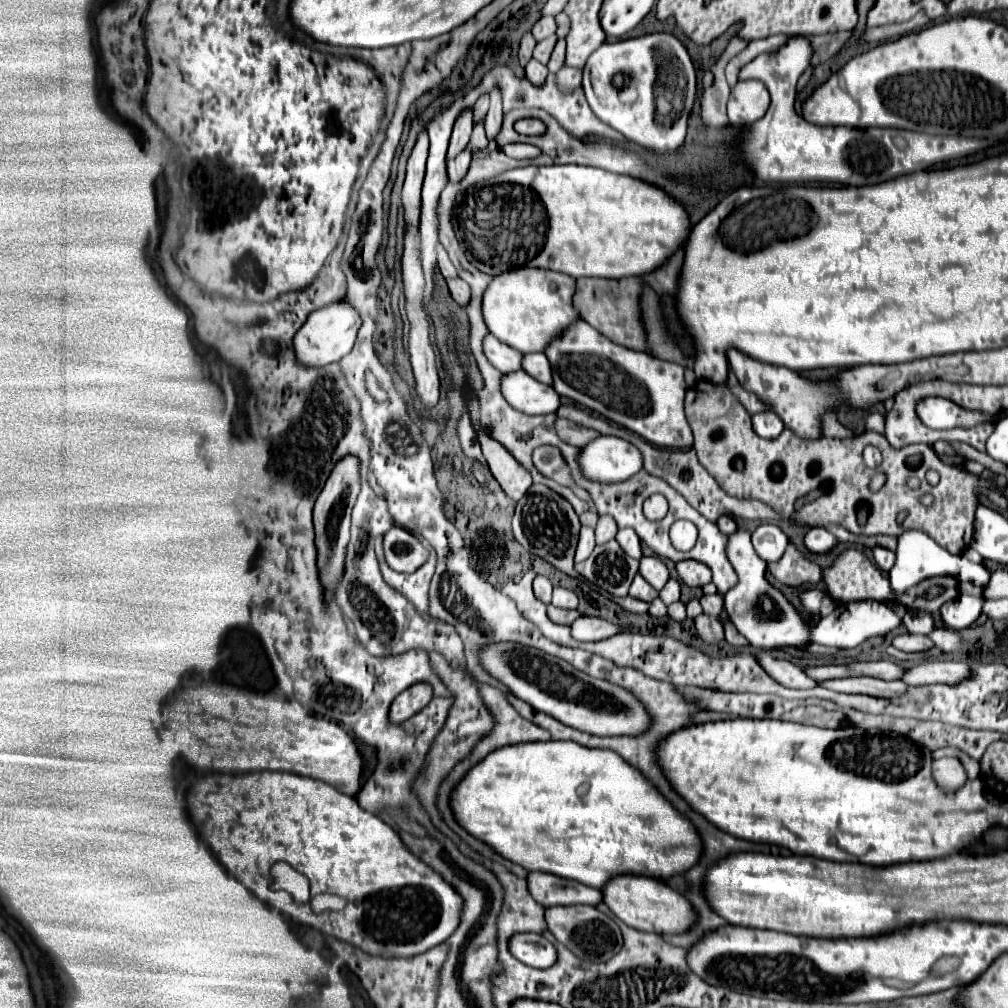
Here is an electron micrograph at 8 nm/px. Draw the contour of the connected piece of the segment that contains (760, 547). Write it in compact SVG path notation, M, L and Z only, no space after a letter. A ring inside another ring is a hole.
M761 524L755 528L751 534L753 548L765 562L775 562L783 556L785 546L787 546L787 536L785 532L775 526L775 524Z

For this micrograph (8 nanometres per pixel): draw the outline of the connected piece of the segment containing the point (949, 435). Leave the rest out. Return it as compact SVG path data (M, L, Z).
M995 424L976 427L974 429L952 429L952 430L934 430L929 428L931 432L931 444L937 440L962 441L968 443L979 451L985 452L985 442L993 433Z

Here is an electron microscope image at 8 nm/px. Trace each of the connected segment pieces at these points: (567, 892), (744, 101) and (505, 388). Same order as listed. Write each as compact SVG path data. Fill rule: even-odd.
M531 872L527 880L529 880L529 892L545 908L549 908L549 906L571 906L571 904L597 906L599 902L603 902L601 890L585 886L581 882L575 882L575 880L559 878L555 874Z
M741 80L733 90L727 104L729 122L747 126L765 116L769 108L769 90L759 80Z
M523 370L505 374L501 392L515 410L525 414L553 414L561 406L561 396L557 396L553 386L537 382Z

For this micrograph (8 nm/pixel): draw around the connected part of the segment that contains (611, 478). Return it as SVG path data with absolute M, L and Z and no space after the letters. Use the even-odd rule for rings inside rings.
M599 436L579 454L583 474L597 482L621 482L643 468L639 448L617 436Z

